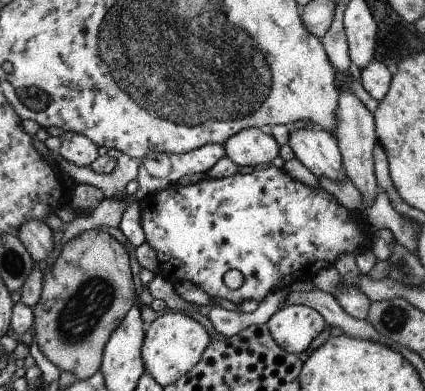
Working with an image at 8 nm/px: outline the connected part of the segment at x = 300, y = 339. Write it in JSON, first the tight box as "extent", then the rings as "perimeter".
{"extent":[266,304,327,354],"perimeter":[[[303,304],[282,307],[266,322],[280,348],[297,354],[307,351],[327,324],[321,312]]]}

